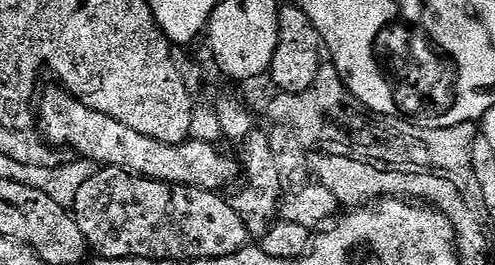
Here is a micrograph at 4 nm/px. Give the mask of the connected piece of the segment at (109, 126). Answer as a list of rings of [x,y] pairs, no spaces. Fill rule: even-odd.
[[[66,91],[51,92],[41,104],[42,135],[48,141],[55,142],[59,136],[59,124],[67,135],[67,140],[76,148],[78,155],[91,160],[97,166],[120,168],[134,176],[144,176],[150,180],[160,180],[166,184],[184,184],[190,188],[200,188],[210,192],[223,190],[226,184],[240,179],[241,164],[238,159],[230,160],[223,152],[218,152],[207,140],[192,138],[183,144],[166,144],[157,138],[137,134],[129,126],[117,122],[109,114],[101,114]]]

